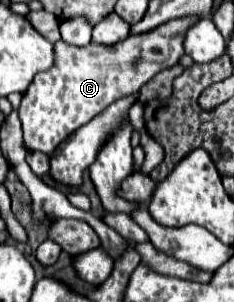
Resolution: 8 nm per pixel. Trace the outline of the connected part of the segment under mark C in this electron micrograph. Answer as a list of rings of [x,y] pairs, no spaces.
[[[202,16],[172,18],[154,30],[132,34],[126,40],[116,42],[112,46],[96,42],[90,42],[86,46],[74,46],[64,40],[58,40],[54,44],[56,52],[54,68],[50,68],[48,72],[40,72],[40,76],[32,80],[18,108],[26,148],[30,152],[38,150],[44,152],[46,156],[52,156],[56,146],[66,136],[70,136],[76,128],[92,120],[114,100],[138,92],[160,70],[178,64],[178,60],[184,56],[186,32],[198,20],[202,20]]]

